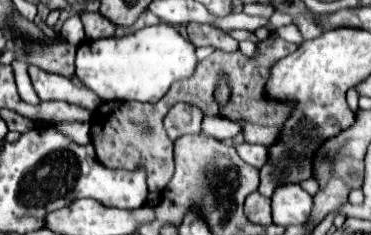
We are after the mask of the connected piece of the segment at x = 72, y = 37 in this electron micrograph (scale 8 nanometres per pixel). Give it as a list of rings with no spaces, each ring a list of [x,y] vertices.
[[[78,16],[68,18],[68,20],[62,24],[60,36],[62,36],[68,44],[72,44],[72,46],[82,44],[82,40],[84,40],[84,26],[82,26],[80,18],[78,18]]]

